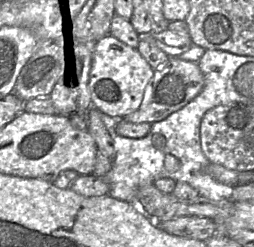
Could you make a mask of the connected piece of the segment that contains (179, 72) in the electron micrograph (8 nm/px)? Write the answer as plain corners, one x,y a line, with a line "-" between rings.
179,57
169,58
165,64
155,70
154,77
146,89
140,108
121,120
136,124
160,122
194,99
202,90
203,85
204,76
198,63
184,61

